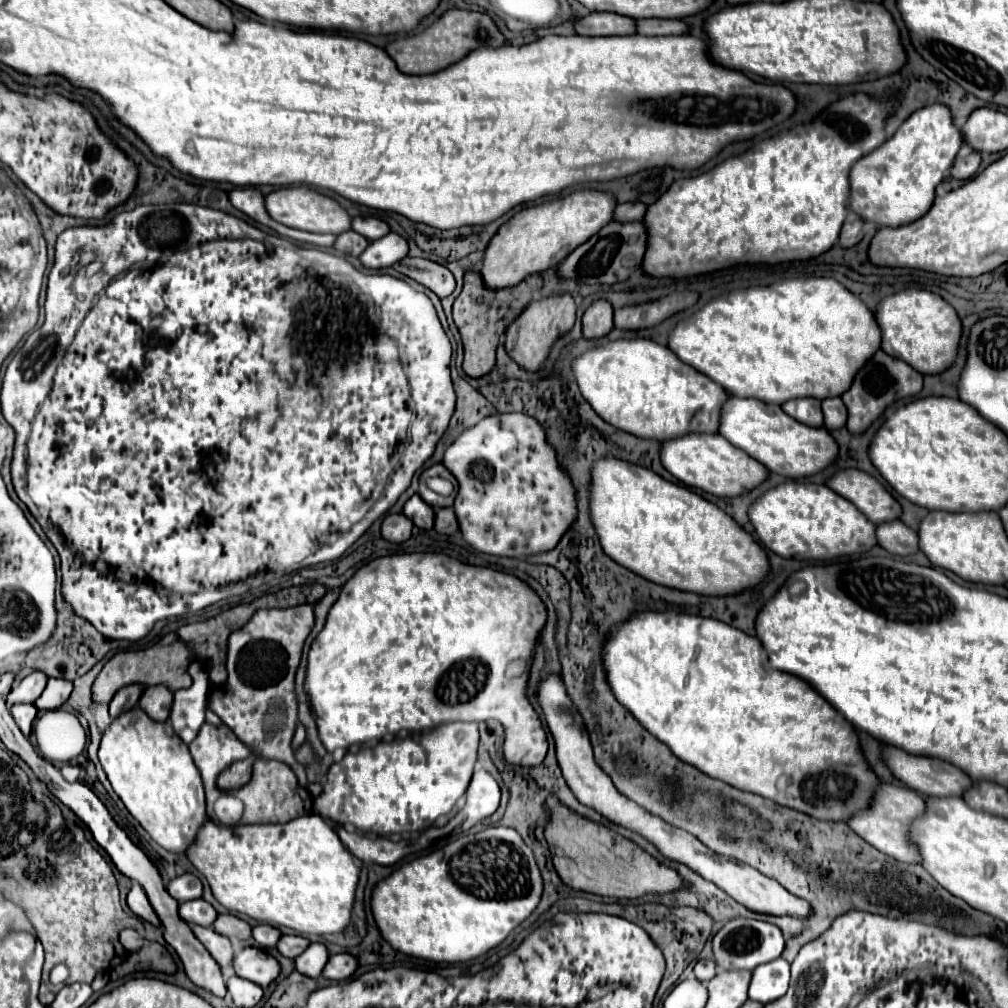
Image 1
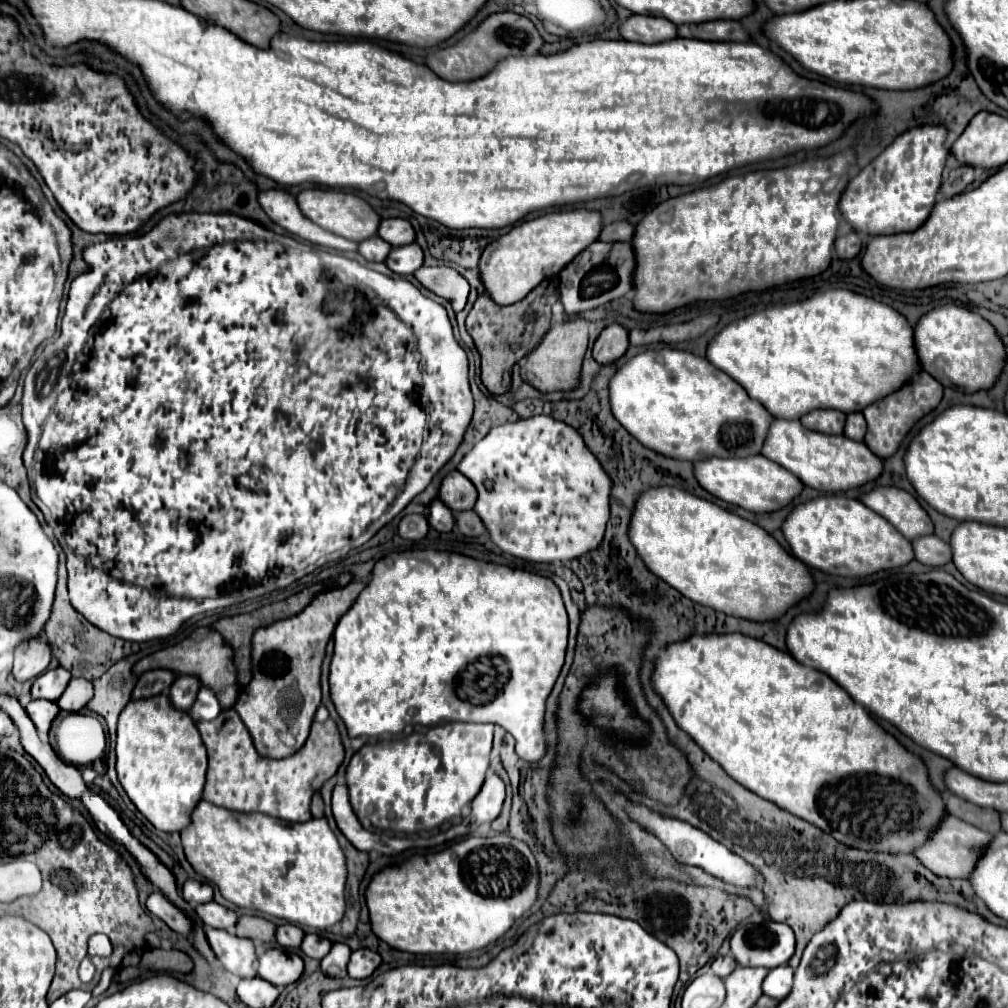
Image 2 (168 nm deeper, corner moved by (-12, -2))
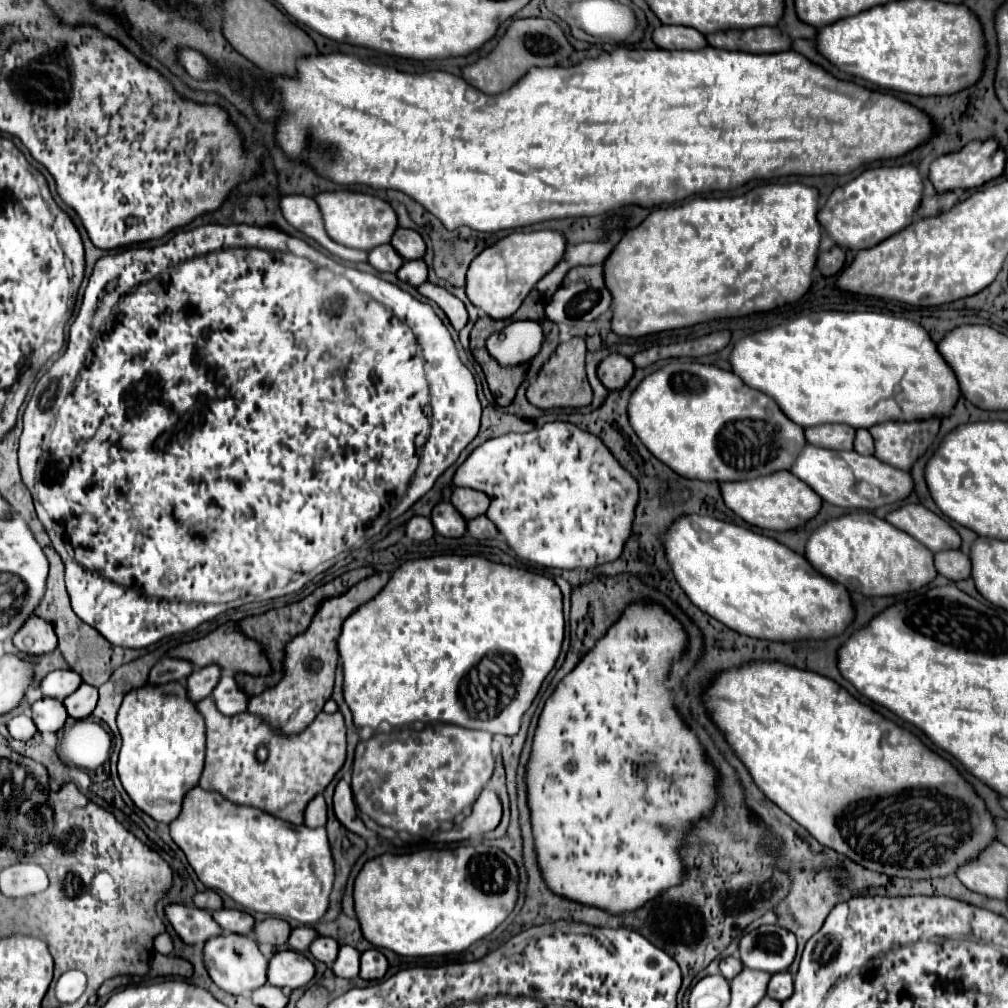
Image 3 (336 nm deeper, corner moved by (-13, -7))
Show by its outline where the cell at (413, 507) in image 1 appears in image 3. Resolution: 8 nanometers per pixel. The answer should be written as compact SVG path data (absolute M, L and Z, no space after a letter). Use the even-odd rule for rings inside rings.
M439 502L431 512L431 520L441 536L459 538L467 532L465 518L455 510L455 506L451 506L451 502Z

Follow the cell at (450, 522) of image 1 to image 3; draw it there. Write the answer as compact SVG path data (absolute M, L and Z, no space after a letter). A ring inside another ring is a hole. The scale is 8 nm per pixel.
M479 516L479 518L473 518L467 522L467 530L473 538L479 538L479 540L487 540L487 538L495 538L497 536L497 526L487 518L487 516Z

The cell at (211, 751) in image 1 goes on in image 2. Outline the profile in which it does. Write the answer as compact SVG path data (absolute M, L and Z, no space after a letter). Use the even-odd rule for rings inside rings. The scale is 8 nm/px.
M224 709L214 721L200 721L198 731L208 749L208 775L204 797L206 801L238 811L238 813L264 813L282 821L308 821L312 819L310 801L312 795L330 779L342 759L344 747L340 733L332 719L324 723L312 723L310 737L304 747L286 759L266 759L254 749L248 729L238 721L234 709Z

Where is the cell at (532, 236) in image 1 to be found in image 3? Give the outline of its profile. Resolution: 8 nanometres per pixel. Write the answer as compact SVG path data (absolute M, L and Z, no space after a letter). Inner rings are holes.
M555 230L513 232L473 258L467 270L465 294L471 300L471 304L475 308L481 308L489 318L507 320L521 306L521 302L533 290L533 286L549 270L553 270L553 266L557 266L559 258L563 258L563 252L565 238Z

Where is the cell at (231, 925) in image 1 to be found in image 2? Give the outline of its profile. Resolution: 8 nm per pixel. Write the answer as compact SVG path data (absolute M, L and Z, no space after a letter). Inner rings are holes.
M242 915L234 927L234 933L238 937L248 937L248 939L258 939L258 941L272 941L274 939L276 925L262 919L262 917L252 917L252 915Z

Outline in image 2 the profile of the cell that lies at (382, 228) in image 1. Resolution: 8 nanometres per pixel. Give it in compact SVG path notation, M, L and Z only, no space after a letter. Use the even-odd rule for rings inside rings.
M384 219L378 227L378 235L392 247L408 245L414 241L414 229L406 219Z

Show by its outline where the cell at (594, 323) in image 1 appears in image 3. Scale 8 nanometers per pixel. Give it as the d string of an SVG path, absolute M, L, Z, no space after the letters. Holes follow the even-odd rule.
M611 354L599 364L597 376L607 390L623 390L627 386L627 382L631 380L633 372L635 372L635 368L629 358L621 356L621 354Z

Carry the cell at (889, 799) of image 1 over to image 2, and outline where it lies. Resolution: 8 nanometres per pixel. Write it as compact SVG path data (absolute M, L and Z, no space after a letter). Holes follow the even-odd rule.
M946 815L936 825L936 829L930 833L928 841L924 845L920 845L918 849L914 849L912 855L918 857L918 861L922 861L924 867L928 867L932 873L936 873L940 877L966 879L974 861L980 857L980 851L986 847L988 841L990 841L990 833L986 833L954 815Z

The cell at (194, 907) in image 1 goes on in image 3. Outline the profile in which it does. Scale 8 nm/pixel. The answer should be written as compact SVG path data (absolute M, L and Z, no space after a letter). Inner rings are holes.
M217 910L213 912L213 918L215 922L219 922L219 926L225 930L225 932L237 932L237 934L251 934L253 932L253 926L255 926L255 918L247 912L241 912L241 910Z

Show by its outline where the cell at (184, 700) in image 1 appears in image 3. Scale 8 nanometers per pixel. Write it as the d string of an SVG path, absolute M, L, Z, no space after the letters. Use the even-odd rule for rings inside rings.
M225 670L221 674L221 680L215 686L211 696L213 696L219 712L223 712L227 716L233 716L233 714L239 714L239 712L247 712L249 696L237 686L231 670Z

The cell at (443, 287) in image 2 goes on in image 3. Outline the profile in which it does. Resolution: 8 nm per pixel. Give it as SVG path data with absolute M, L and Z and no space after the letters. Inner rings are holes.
M431 282L421 284L417 290L419 290L421 296L425 296L425 298L437 302L437 306L447 314L451 326L453 326L457 332L467 324L467 310L465 310L463 302L457 300L453 294L449 294L447 290L443 290L443 288L439 288L439 286L431 284Z

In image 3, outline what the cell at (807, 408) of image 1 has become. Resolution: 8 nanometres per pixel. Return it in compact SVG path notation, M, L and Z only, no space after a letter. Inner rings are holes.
M823 424L807 428L805 436L813 446L825 446L829 450L853 450L855 428L845 424Z

